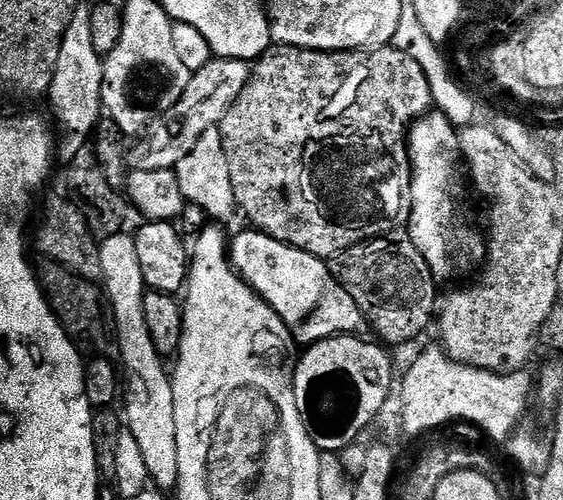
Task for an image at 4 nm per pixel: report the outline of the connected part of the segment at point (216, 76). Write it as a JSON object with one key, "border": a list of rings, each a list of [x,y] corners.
{"border":[[[217,58],[207,62],[201,70],[195,71],[186,84],[186,92],[182,92],[182,100],[170,108],[170,112],[163,114],[158,121],[152,123],[150,129],[139,139],[136,147],[130,150],[130,166],[132,170],[170,170],[180,163],[182,156],[194,148],[194,144],[202,136],[202,132],[219,127],[220,121],[226,116],[226,112],[232,107],[232,102],[238,100],[242,88],[248,82],[250,66],[247,61],[239,58]]]}

